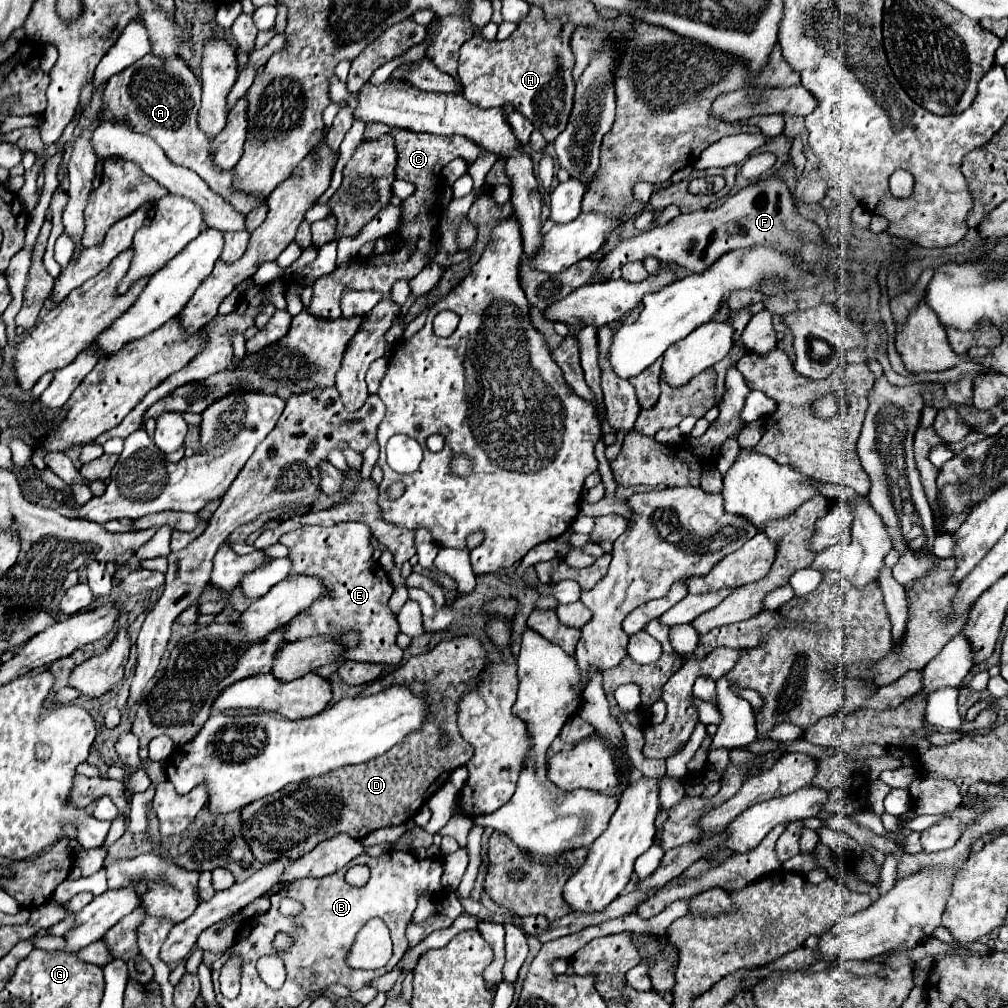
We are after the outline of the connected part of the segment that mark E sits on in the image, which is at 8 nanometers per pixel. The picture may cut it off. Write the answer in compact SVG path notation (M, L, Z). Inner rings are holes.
M338 523L332 527L306 525L280 537L280 543L288 547L288 557L292 561L292 573L288 577L312 575L324 581L322 597L318 597L318 601L288 621L284 641L298 641L324 633L340 635L344 631L354 631L360 633L360 645L356 645L356 649L344 649L344 653L340 653L340 661L336 661L338 665L350 659L358 663L366 661L394 667L400 665L404 657L404 651L396 645L396 635L400 629L396 615L388 607L394 589L388 573L382 567L380 573L376 571L370 537L370 529L364 523Z

